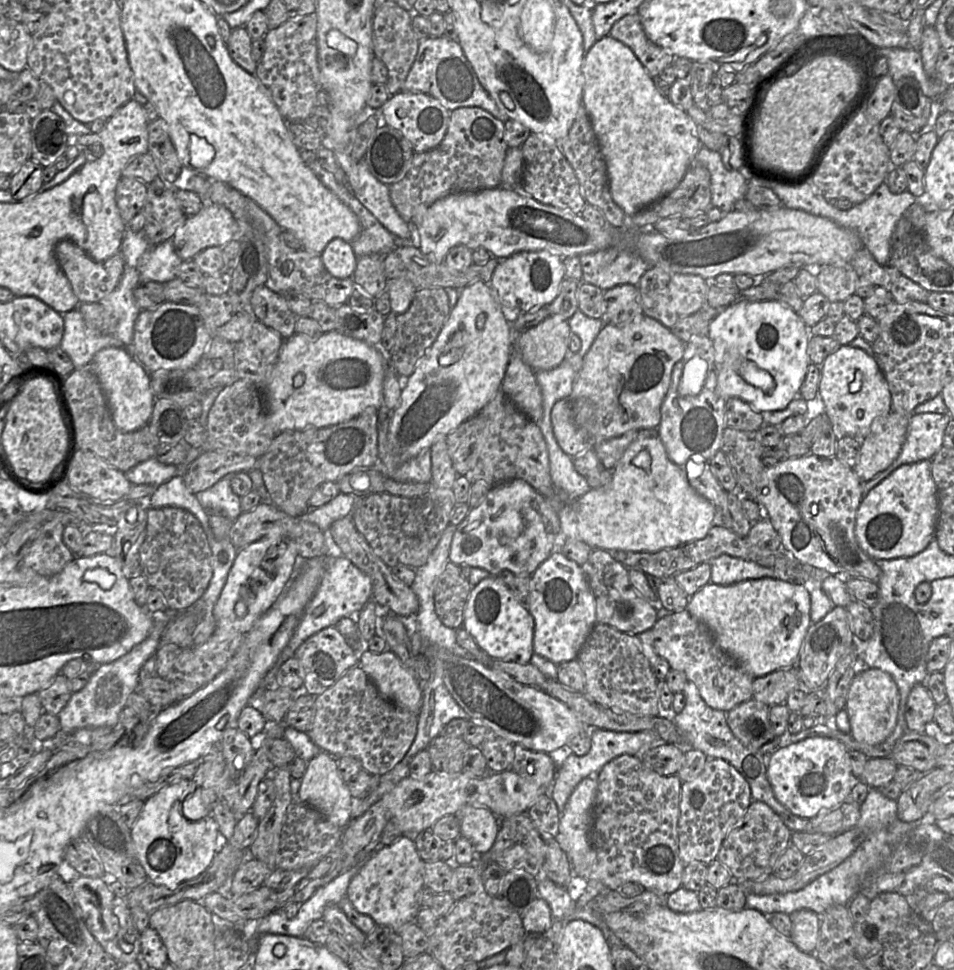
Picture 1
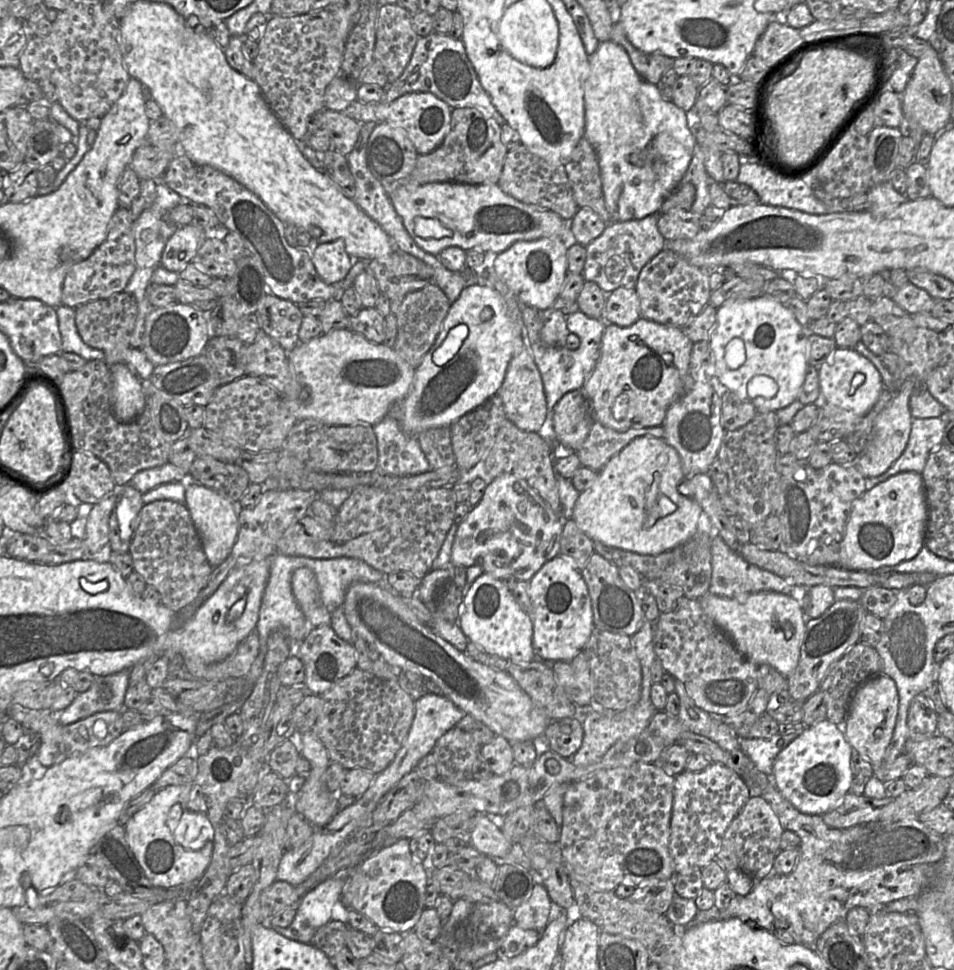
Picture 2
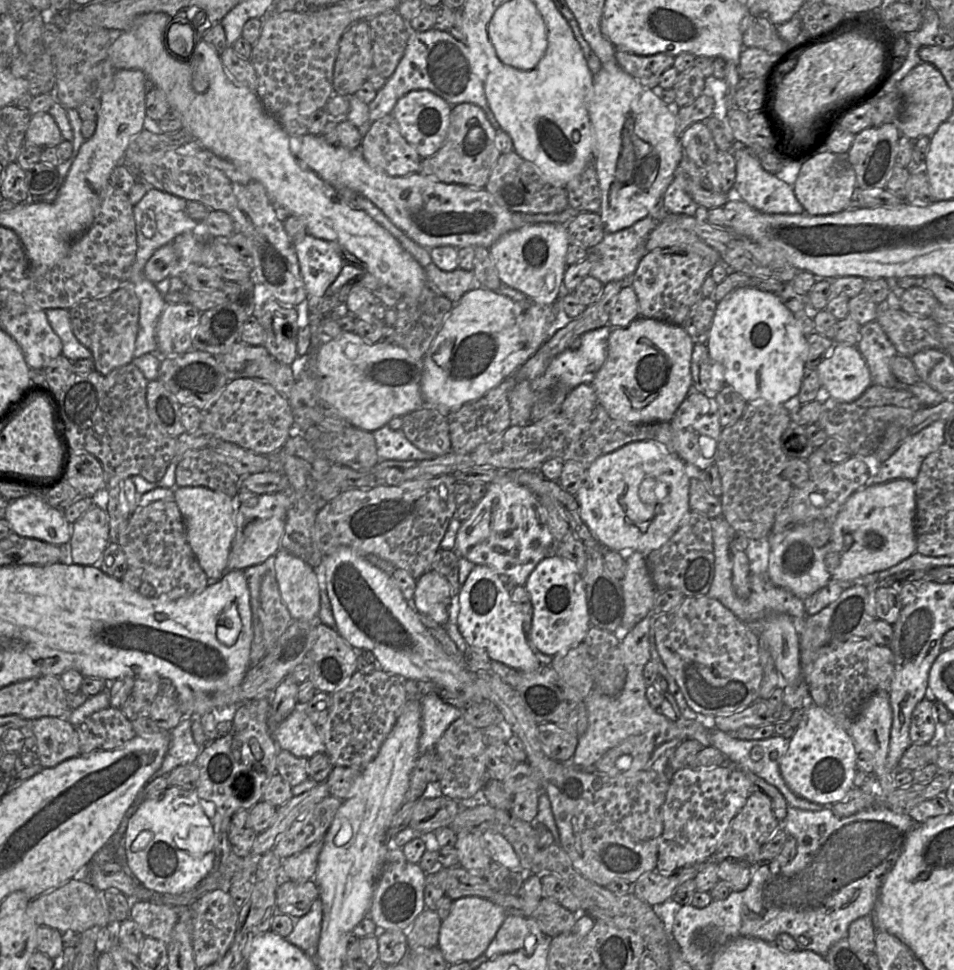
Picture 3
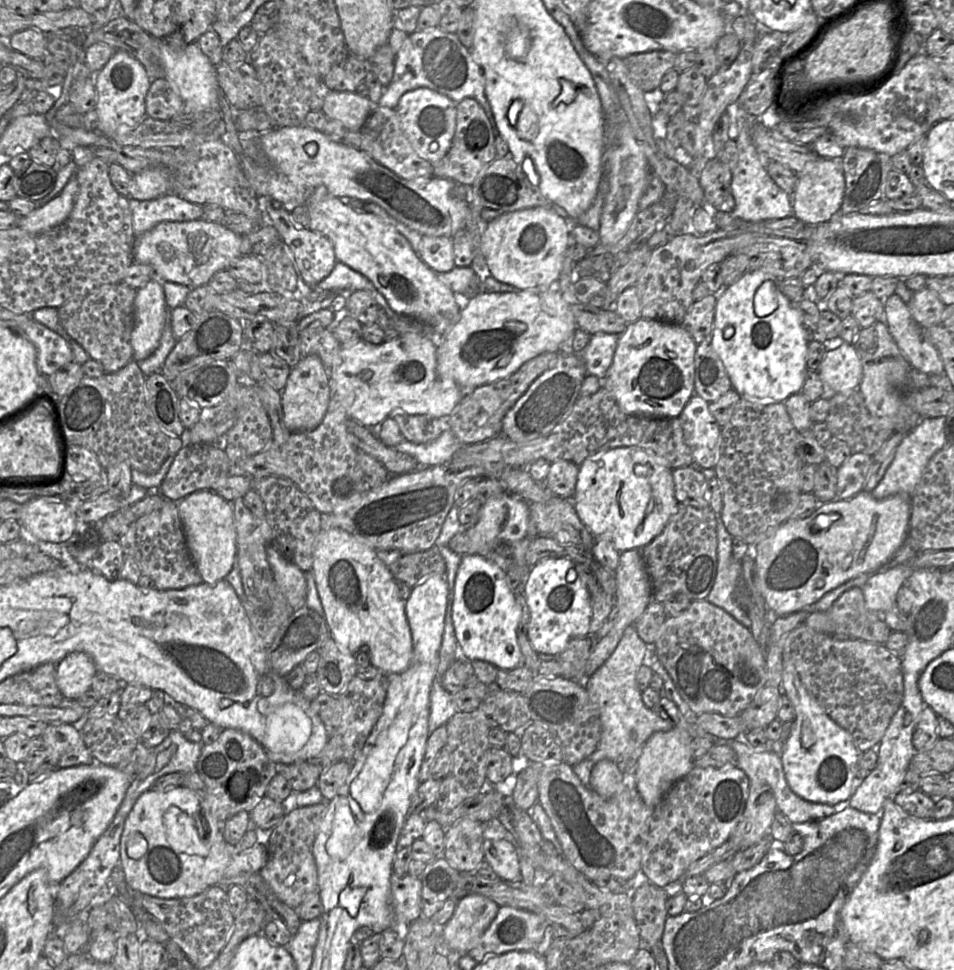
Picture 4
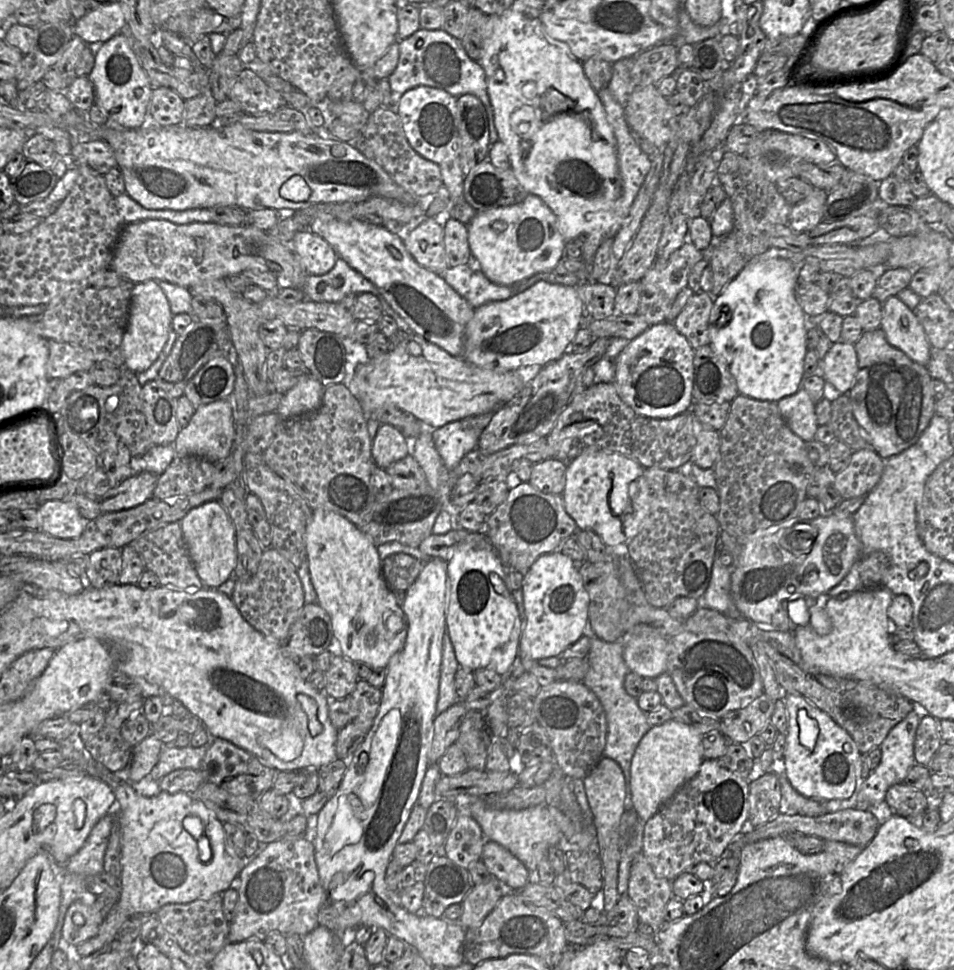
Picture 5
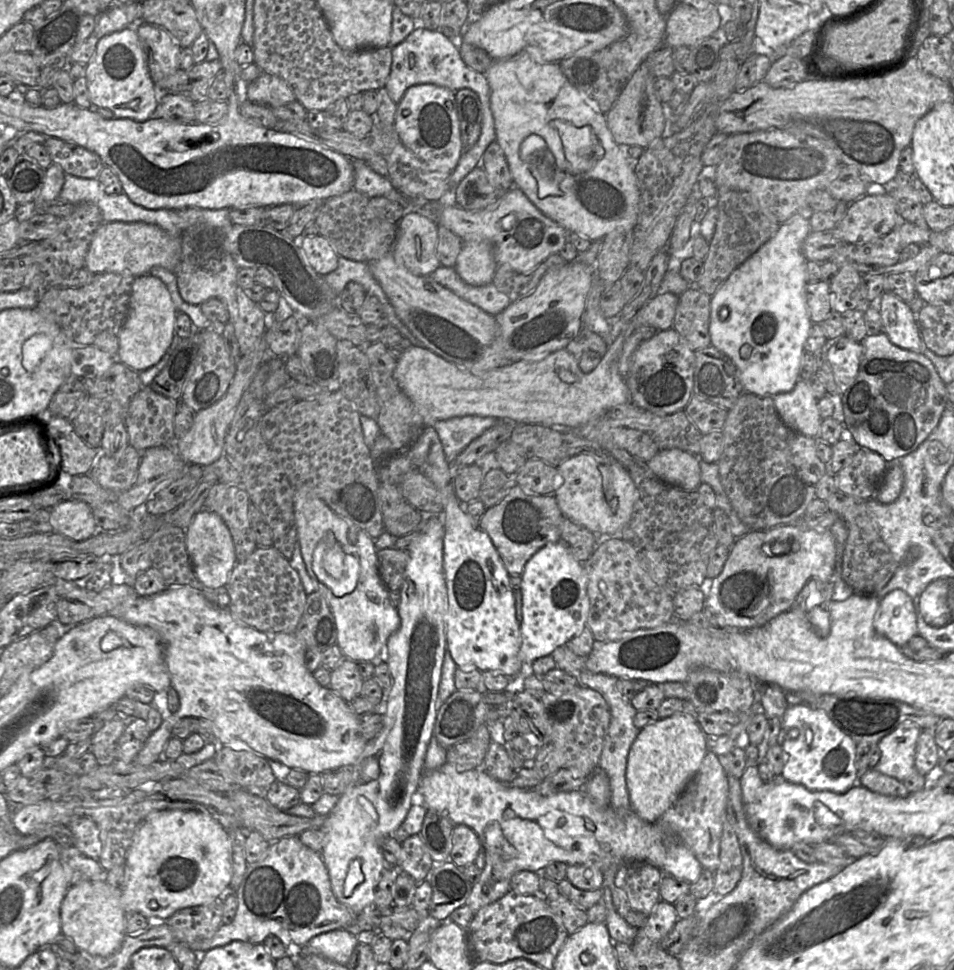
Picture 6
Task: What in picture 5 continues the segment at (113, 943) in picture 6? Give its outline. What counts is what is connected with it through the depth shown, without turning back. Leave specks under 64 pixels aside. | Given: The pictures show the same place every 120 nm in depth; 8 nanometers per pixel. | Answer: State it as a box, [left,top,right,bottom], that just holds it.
[62,895,105,947]

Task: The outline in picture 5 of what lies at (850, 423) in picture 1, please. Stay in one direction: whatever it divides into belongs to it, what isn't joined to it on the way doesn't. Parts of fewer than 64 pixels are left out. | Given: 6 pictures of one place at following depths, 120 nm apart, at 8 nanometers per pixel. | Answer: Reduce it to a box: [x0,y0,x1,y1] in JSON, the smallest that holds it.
[819,343,858,394]

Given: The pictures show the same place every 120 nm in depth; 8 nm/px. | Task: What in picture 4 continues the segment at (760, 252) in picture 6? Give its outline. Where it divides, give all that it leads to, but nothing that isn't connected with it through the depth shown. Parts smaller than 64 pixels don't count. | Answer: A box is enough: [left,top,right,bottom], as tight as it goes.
[710,158,844,403]

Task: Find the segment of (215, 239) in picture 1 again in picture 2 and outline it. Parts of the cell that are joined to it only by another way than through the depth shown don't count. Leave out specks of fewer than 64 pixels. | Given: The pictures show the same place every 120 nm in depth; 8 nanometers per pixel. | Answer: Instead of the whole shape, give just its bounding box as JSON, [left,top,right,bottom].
[161,223,207,272]

